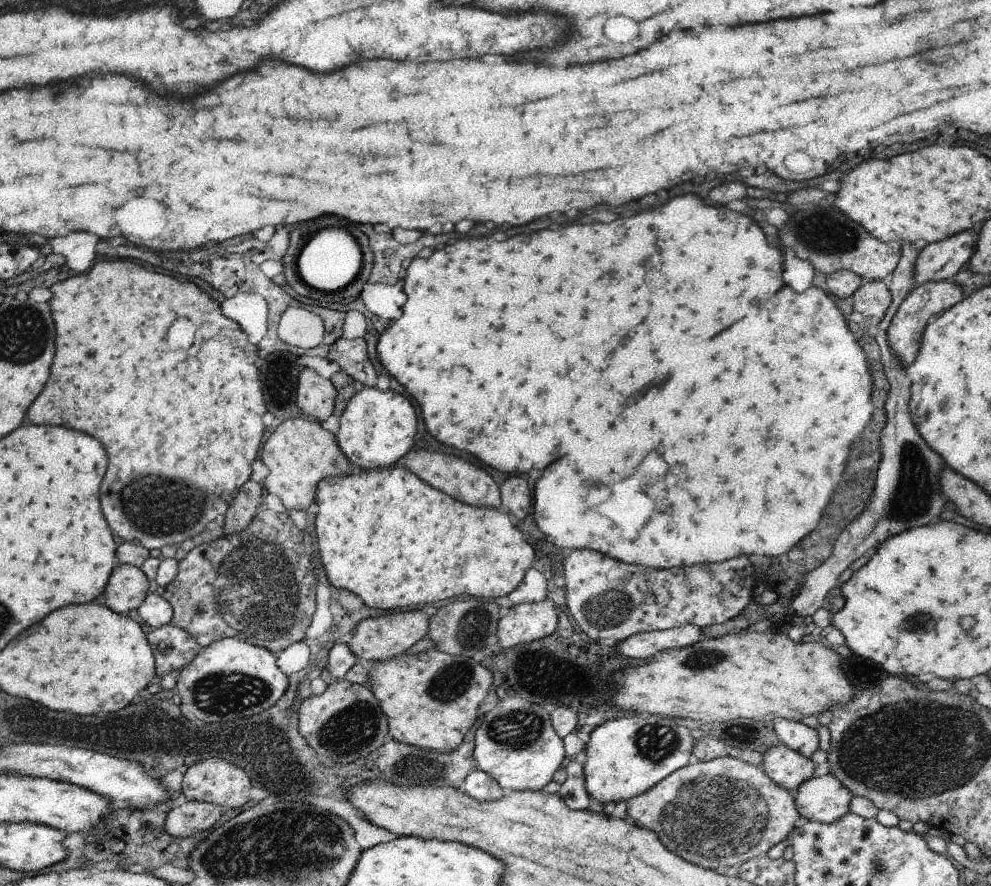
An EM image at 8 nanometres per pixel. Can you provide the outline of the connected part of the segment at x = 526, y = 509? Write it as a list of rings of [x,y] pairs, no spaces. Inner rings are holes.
[[[511,476],[499,486],[501,510],[513,514],[517,520],[525,518],[531,512],[531,492],[527,482],[521,476]]]

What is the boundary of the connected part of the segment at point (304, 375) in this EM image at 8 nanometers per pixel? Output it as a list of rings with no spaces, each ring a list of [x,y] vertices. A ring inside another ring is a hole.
[[[303,368],[299,376],[299,388],[297,388],[297,398],[295,404],[301,412],[309,414],[313,422],[323,424],[327,416],[335,408],[335,388],[331,380],[323,380],[313,374],[313,370]]]

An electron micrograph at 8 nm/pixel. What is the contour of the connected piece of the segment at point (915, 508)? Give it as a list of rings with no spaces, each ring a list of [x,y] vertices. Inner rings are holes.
[[[901,244],[901,258],[897,268],[891,274],[891,284],[889,284],[889,292],[891,292],[891,304],[883,316],[883,320],[877,324],[877,328],[873,330],[875,342],[879,346],[879,350],[883,352],[883,372],[889,378],[889,398],[885,402],[885,410],[887,410],[887,424],[881,432],[881,464],[877,470],[877,480],[873,486],[873,494],[869,496],[869,502],[865,504],[863,512],[851,520],[843,532],[839,534],[835,548],[831,552],[831,556],[817,566],[813,572],[807,574],[805,584],[801,586],[801,590],[795,594],[791,606],[789,606],[789,620],[793,616],[813,616],[821,606],[823,600],[837,590],[837,578],[841,576],[841,572],[845,568],[849,568],[857,558],[861,558],[865,552],[877,552],[881,544],[885,544],[887,540],[891,540],[893,536],[899,536],[899,532],[915,528],[915,526],[925,526],[931,524],[939,512],[941,506],[945,504],[945,496],[941,492],[941,470],[943,470],[943,460],[931,452],[927,448],[927,444],[923,444],[921,436],[917,434],[913,420],[911,420],[911,412],[909,412],[909,400],[911,400],[911,382],[907,378],[907,366],[903,366],[903,362],[891,352],[891,344],[889,344],[889,324],[897,312],[897,308],[901,306],[901,302],[909,296],[909,288],[911,284],[915,284],[915,262],[921,250],[915,248],[915,244]]]

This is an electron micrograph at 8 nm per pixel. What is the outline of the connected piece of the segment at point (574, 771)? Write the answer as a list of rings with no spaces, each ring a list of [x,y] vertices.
[[[577,762],[567,764],[567,778],[555,794],[567,804],[567,808],[571,808],[575,812],[583,812],[583,810],[589,808],[591,796],[585,790],[583,764],[577,764]]]

